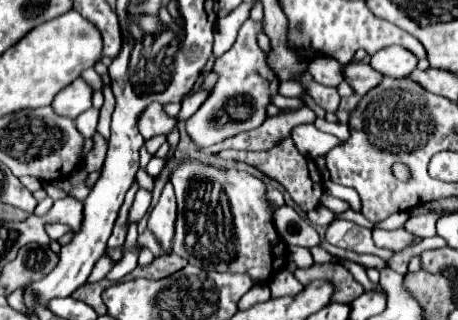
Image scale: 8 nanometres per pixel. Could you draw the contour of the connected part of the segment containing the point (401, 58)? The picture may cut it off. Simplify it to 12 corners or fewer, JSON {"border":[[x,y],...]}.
{"border":[[403,46],[371,56],[371,66],[391,78],[417,68],[417,56]]}

